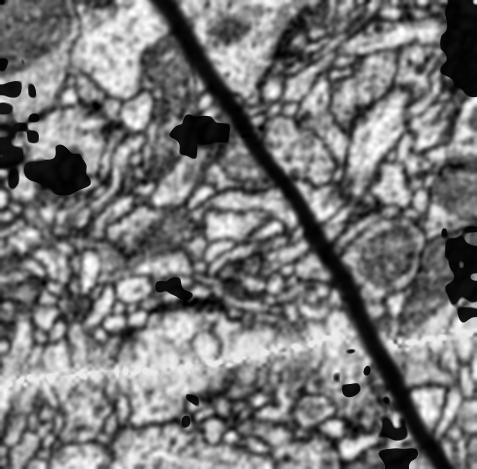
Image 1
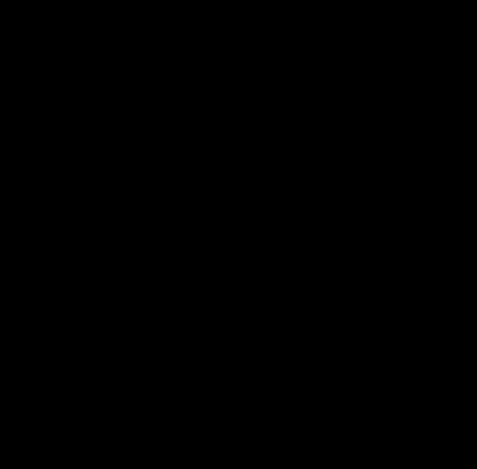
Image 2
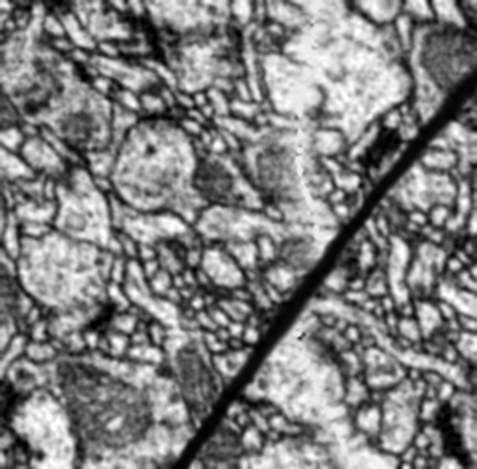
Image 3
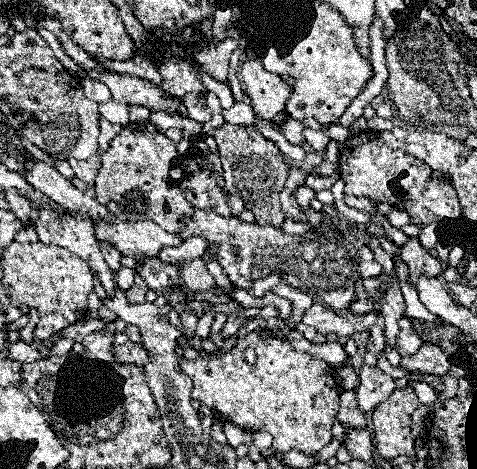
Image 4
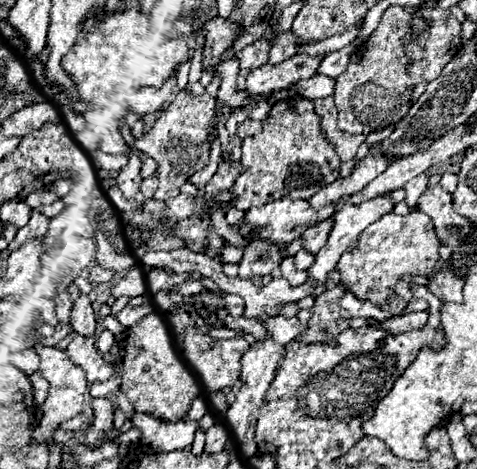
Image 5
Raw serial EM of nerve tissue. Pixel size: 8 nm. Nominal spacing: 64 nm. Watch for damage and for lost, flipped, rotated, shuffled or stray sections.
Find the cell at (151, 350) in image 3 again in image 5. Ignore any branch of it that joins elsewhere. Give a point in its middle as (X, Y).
(283, 331)

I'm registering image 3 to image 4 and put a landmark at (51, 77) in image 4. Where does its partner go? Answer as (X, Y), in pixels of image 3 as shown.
(65, 70)

